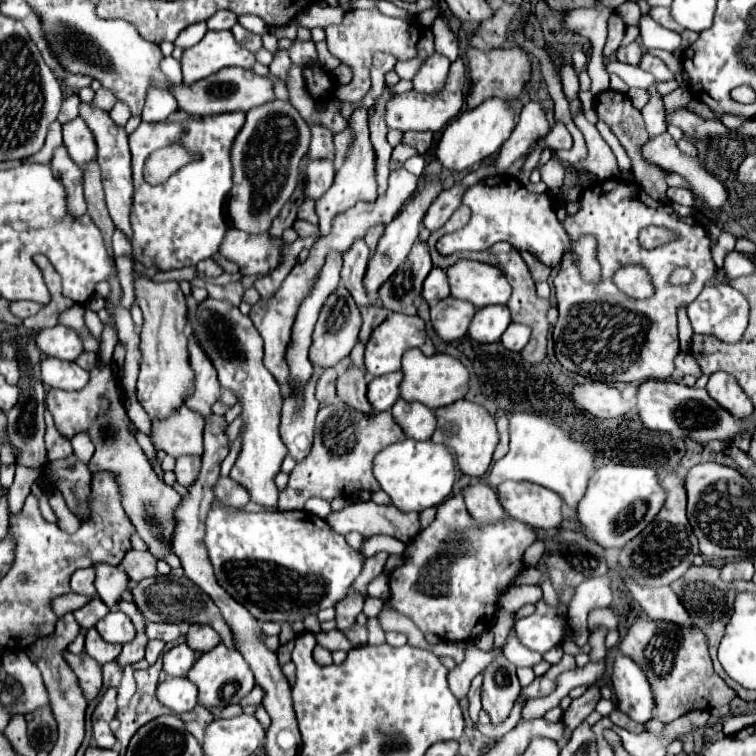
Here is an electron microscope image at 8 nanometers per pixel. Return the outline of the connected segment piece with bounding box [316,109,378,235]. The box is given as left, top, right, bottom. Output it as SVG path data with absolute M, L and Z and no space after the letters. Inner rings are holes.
M356 109L350 119L348 119L348 127L354 135L352 145L348 147L348 155L346 161L342 165L342 169L336 173L336 179L332 183L332 187L320 197L320 201L316 201L316 213L320 217L320 233L328 233L332 227L332 219L340 213L350 209L352 205L356 205L358 201L374 201L378 197L378 185L376 185L376 153L374 147L370 143L370 131L368 131L368 111L366 109Z

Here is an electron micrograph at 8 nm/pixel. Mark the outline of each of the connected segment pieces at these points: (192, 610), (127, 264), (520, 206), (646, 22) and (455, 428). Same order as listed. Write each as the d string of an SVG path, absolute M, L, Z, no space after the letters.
M170 573L170 575L158 575L152 579L144 579L140 583L136 583L132 587L132 595L136 599L138 609L142 611L142 615L146 617L146 621L162 621L162 623L200 623L200 625L210 625L222 639L222 643L230 649L236 649L234 643L234 635L228 627L228 623L224 621L220 609L216 607L216 603L196 585L192 583L188 577L178 575L178 573Z
M122 255L120 259L116 259L116 267L118 267L118 279L120 279L120 285L122 285L122 291L124 291L124 307L126 309L132 309L136 297L134 297L134 283L132 283L132 259Z
M496 175L470 187L462 203L472 209L472 219L460 231L440 237L436 247L442 255L450 255L454 251L484 251L498 241L508 241L516 249L528 251L534 257L538 257L538 261L544 263L546 267L558 267L562 263L562 257L570 251L582 279L586 283L600 281L600 263L596 259L596 237L582 235L578 241L572 241L556 217L556 209L548 193L534 195L516 177Z
M650 13L642 15L640 19L640 39L646 49L664 49L664 51L676 51L680 47L680 35L676 31L670 31L656 23Z
M460 399L452 405L440 407L434 413L436 413L436 419L438 419L438 427L432 435L432 441L454 449L454 453L458 455L456 457L458 467L464 475L482 477L488 471L488 467L492 463L492 453L498 445L498 431L496 431L494 417L488 415L488 411L482 405L470 403L466 399Z

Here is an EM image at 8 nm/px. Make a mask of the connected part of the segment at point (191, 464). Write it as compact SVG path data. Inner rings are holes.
M178 457L174 473L176 473L176 479L180 485L184 485L184 487L194 485L194 481L198 479L198 473L200 473L200 459L198 457Z

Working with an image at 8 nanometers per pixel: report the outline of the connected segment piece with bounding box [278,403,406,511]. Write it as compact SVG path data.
M336 403L324 405L316 417L316 435L312 453L296 463L294 471L290 473L290 483L284 491L280 491L280 511L294 511L304 509L304 503L310 497L320 497L332 501L334 497L350 497L354 491L378 491L380 485L372 475L372 461L380 449L404 441L406 435L400 431L396 421L392 419L390 411L362 415L360 411Z

